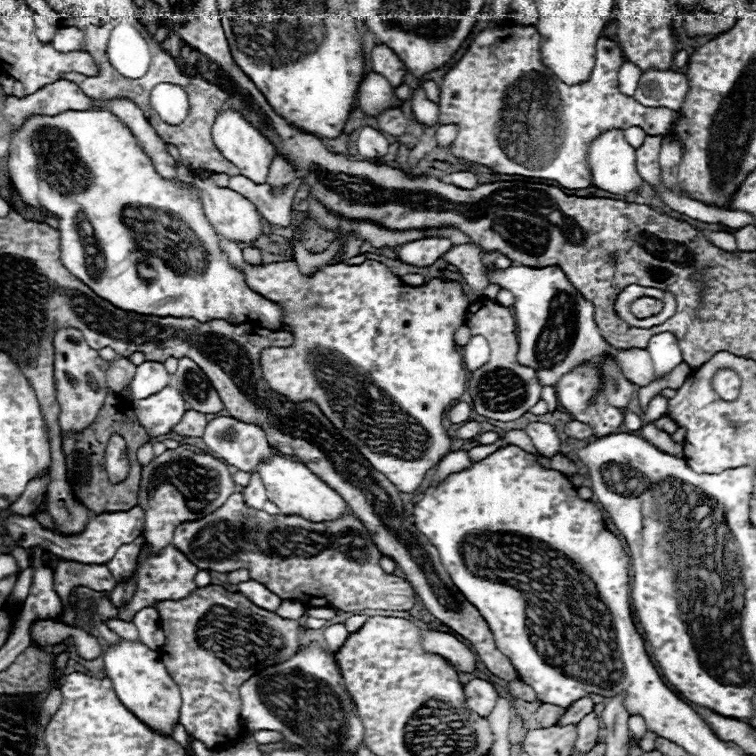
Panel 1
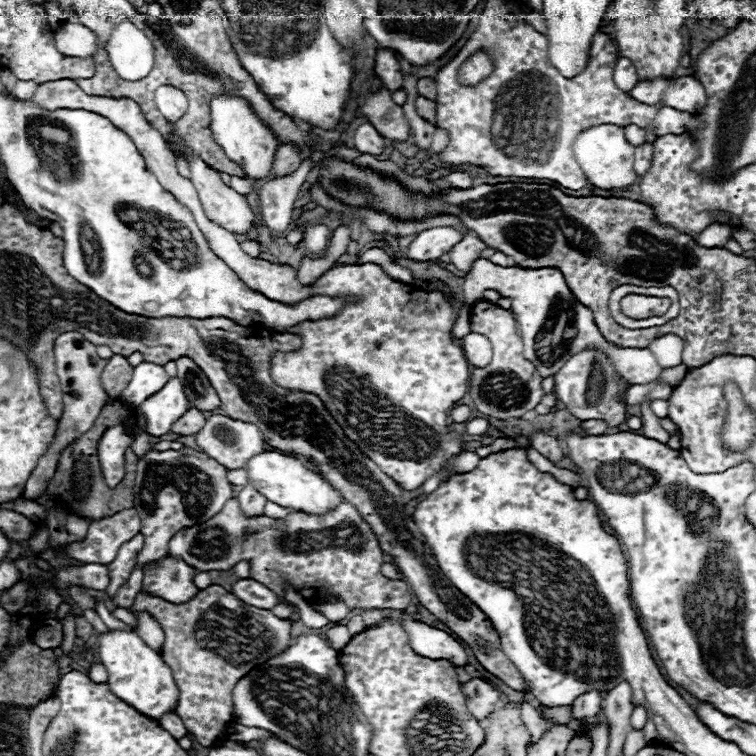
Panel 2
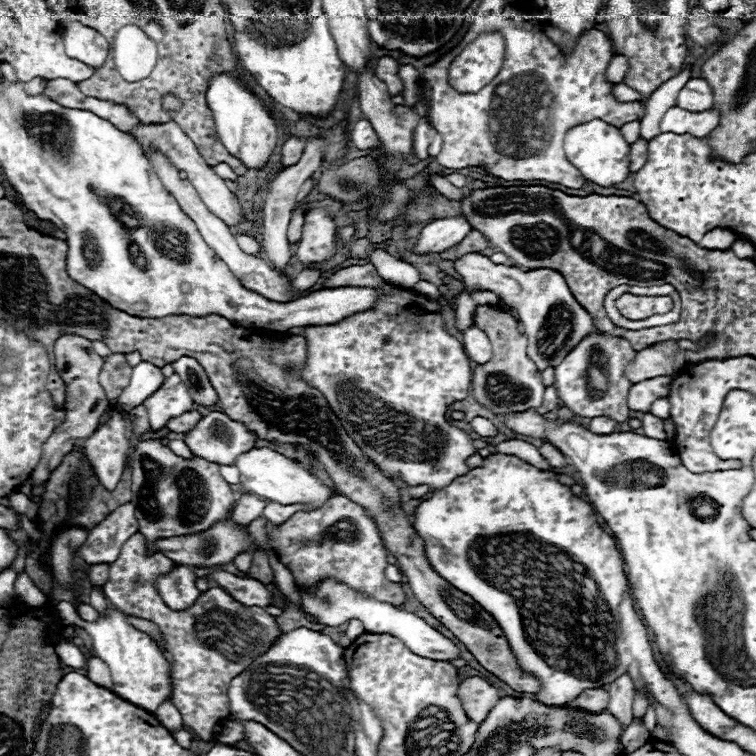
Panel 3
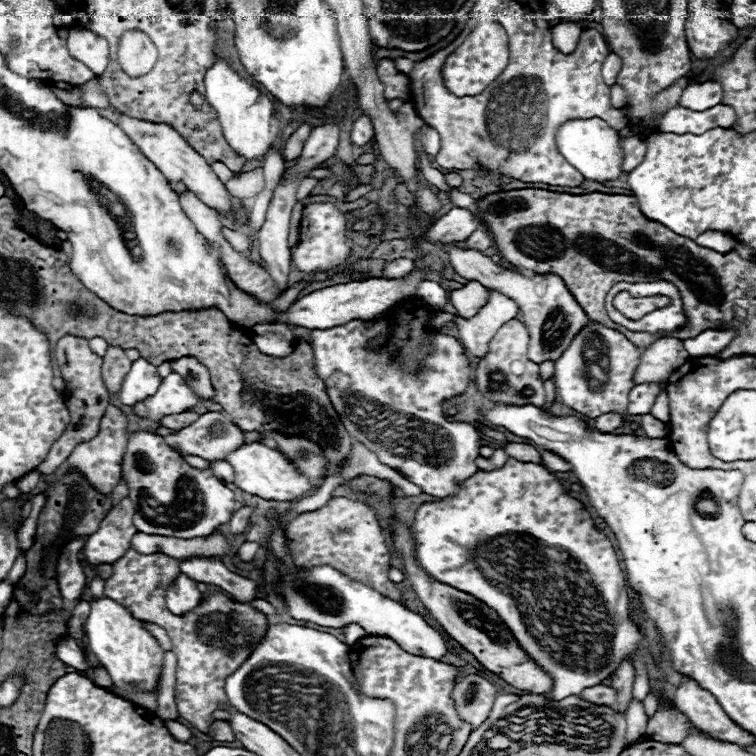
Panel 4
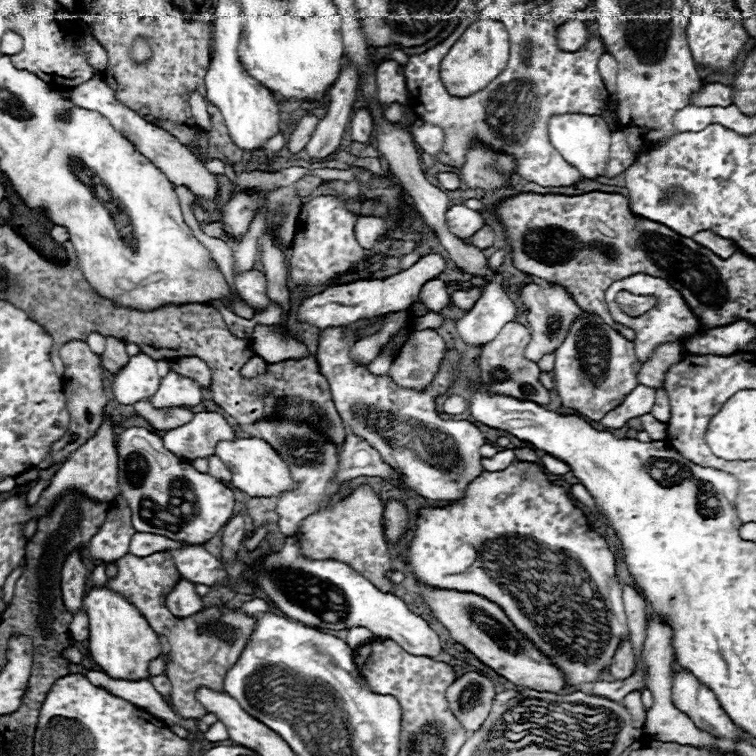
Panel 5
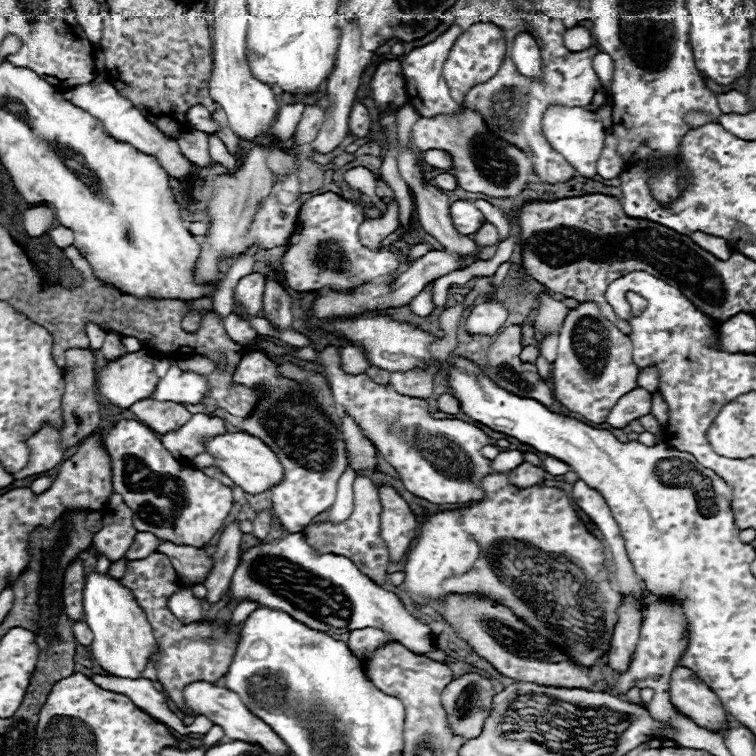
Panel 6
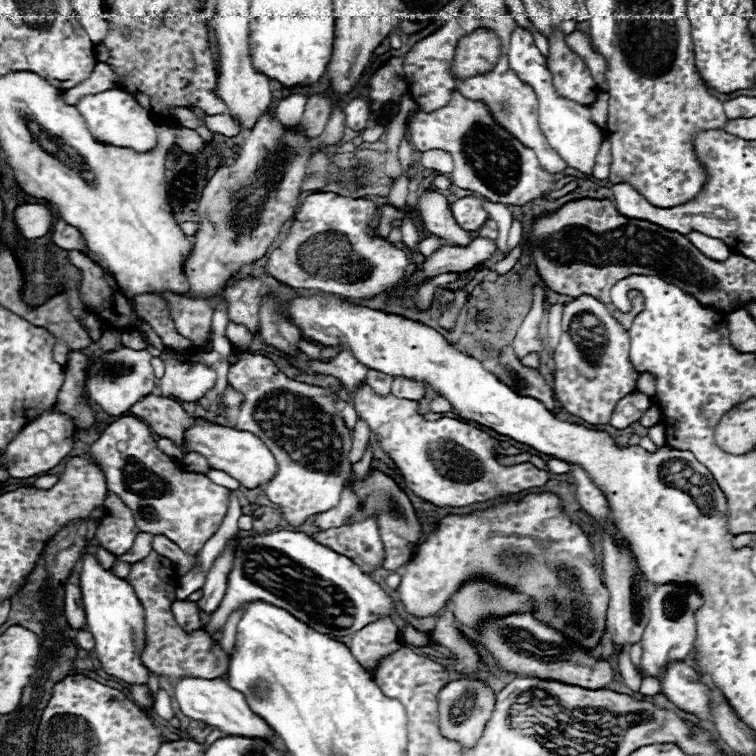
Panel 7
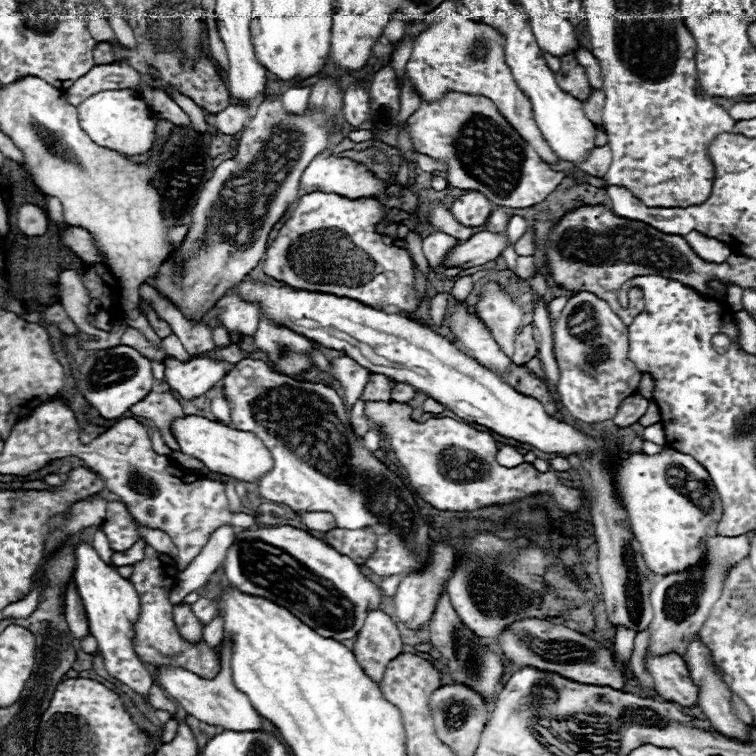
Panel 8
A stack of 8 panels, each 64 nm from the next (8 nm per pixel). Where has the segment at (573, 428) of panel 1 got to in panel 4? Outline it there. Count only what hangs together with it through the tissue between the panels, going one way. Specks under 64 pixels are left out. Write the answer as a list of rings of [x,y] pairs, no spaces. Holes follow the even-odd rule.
[[[604,414],[604,416],[598,416],[596,418],[596,430],[598,432],[614,432],[616,428],[620,428],[624,424],[624,418],[620,414]]]

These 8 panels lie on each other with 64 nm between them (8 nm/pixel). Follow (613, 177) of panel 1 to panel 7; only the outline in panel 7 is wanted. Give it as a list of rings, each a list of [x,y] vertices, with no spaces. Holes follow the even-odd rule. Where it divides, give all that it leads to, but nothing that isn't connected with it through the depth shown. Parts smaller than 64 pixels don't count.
[[[516,26],[514,32],[510,34],[508,62],[510,62],[510,68],[516,72],[516,76],[524,84],[530,84],[530,88],[534,88],[534,94],[538,98],[538,124],[540,124],[540,130],[546,136],[548,144],[562,156],[562,160],[566,160],[568,166],[578,168],[580,172],[590,176],[594,158],[602,144],[602,130],[600,130],[600,126],[596,126],[592,122],[590,110],[574,100],[566,100],[566,98],[558,96],[558,92],[552,84],[550,70],[546,68],[546,60],[534,44],[534,36],[520,26]]]

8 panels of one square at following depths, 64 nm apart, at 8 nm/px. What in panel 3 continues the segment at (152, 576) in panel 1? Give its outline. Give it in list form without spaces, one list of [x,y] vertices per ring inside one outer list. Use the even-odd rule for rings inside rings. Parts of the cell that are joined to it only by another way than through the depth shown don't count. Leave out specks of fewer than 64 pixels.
[[[178,564],[170,574],[158,580],[158,592],[172,610],[186,610],[202,594],[196,588],[196,576],[188,566]]]

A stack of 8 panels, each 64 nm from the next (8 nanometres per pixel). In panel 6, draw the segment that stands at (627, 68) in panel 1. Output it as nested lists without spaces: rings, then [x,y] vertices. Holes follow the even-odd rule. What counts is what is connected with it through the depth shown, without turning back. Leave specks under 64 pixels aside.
[[[598,52],[592,60],[592,68],[600,80],[600,84],[606,88],[606,92],[610,92],[610,84],[612,84],[612,72],[614,72],[614,64],[610,60],[610,56],[606,56],[604,52]]]

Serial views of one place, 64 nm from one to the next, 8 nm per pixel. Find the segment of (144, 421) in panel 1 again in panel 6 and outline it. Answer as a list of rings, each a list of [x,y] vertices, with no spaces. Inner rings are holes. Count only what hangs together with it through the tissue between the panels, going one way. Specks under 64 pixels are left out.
[[[170,360],[170,368],[164,378],[158,380],[154,398],[156,400],[170,400],[178,404],[198,404],[208,392],[206,376],[196,372],[182,372],[174,360]]]

